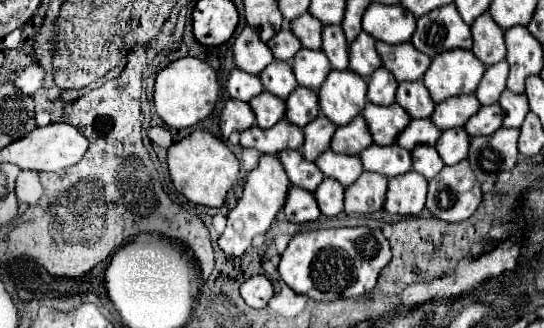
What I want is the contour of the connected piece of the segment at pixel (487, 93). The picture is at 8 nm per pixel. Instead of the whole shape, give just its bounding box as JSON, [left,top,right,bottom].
[474,60,508,104]

